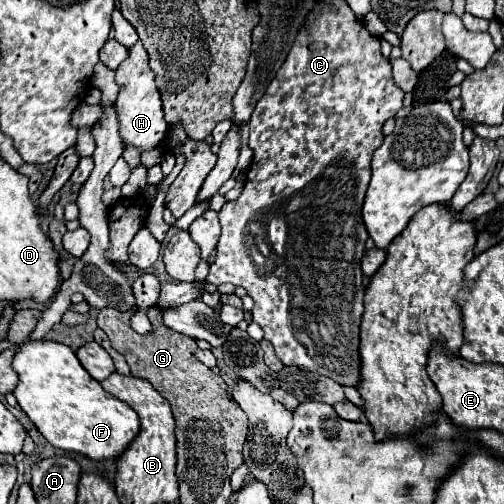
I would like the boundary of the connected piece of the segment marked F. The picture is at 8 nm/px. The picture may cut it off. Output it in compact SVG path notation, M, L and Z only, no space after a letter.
M36 340L28 342L18 348L12 368L18 372L18 386L14 388L14 396L20 404L20 408L28 414L32 424L38 428L38 432L56 448L66 450L66 452L76 452L82 454L94 462L102 460L116 460L118 456L124 454L124 450L130 446L130 442L138 436L140 432L140 418L128 404L122 400L114 398L108 394L98 380L94 380L78 362L76 354L60 342L50 342L50 340Z

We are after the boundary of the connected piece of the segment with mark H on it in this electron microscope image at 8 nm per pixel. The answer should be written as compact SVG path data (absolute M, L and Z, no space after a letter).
M136 42L130 48L128 58L118 66L116 70L116 84L120 86L118 94L118 112L120 112L120 138L124 146L134 146L140 152L152 150L164 140L164 132L168 130L168 124L164 122L162 114L162 102L158 88L154 84L154 72L148 66L148 54L140 42Z

